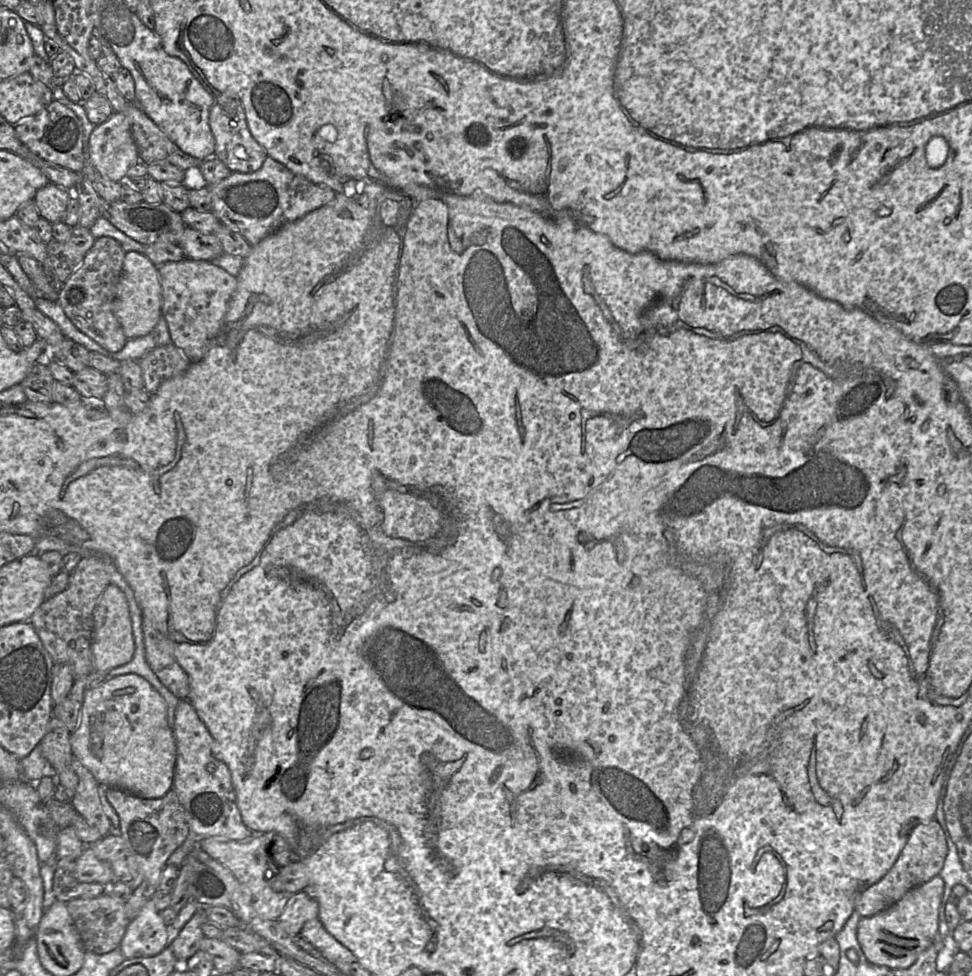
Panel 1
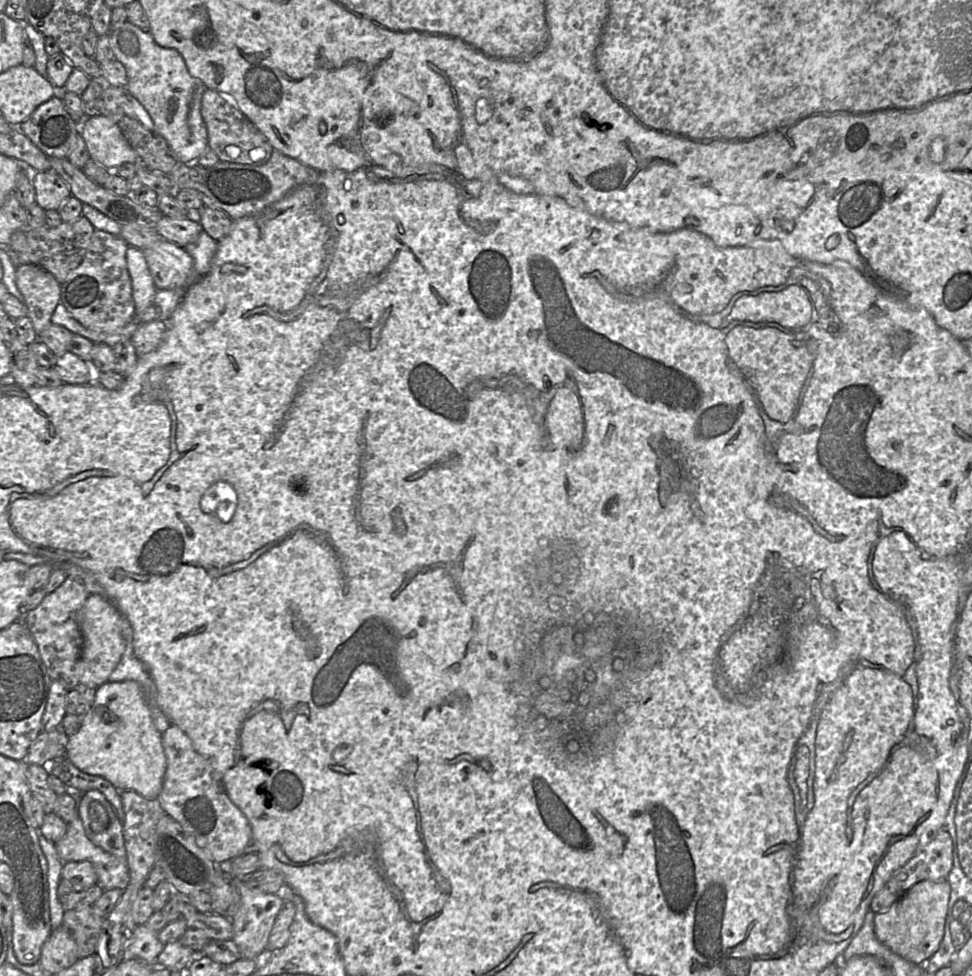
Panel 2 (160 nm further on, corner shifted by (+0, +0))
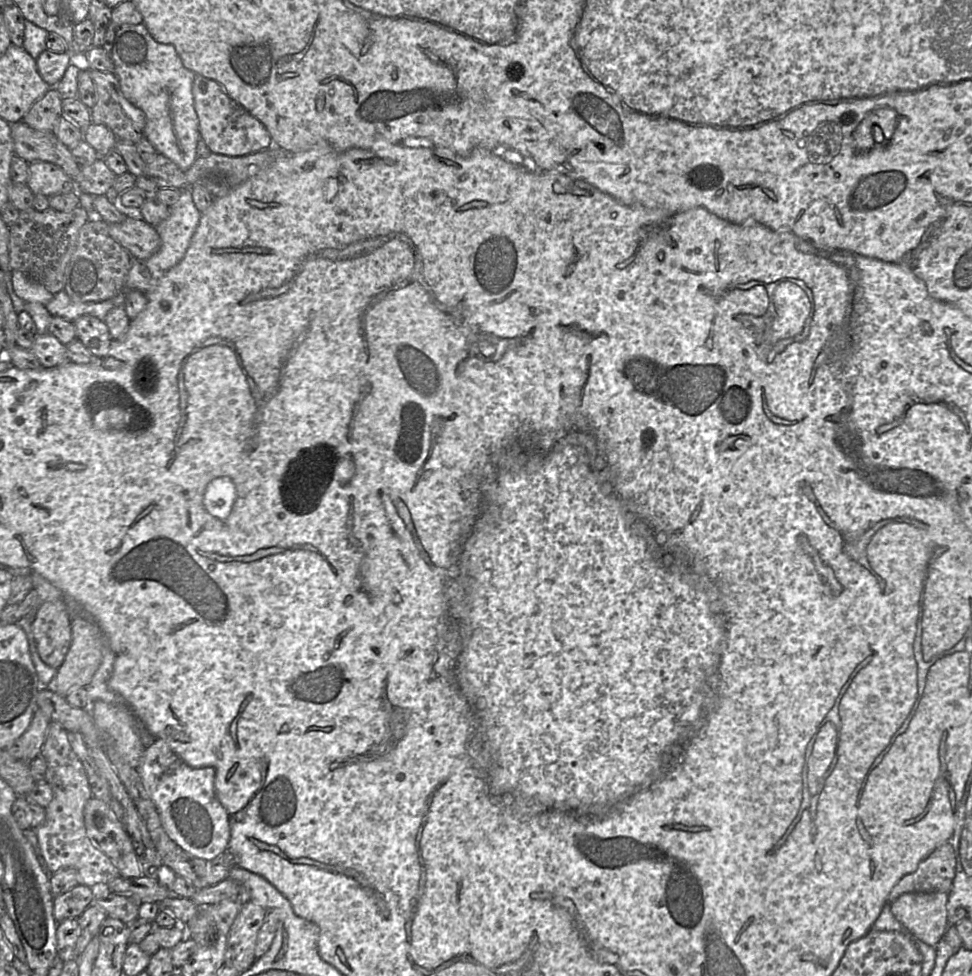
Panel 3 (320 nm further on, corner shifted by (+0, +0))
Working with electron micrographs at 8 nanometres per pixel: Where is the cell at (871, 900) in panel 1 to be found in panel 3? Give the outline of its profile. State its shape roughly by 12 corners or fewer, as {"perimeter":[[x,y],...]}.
{"perimeter":[[950,842],[932,851],[891,889],[886,904],[908,892],[946,892],[956,857]]}

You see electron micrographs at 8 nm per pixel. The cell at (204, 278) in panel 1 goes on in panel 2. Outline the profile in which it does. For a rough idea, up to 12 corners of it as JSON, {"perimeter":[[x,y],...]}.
{"perimeter":[[164,238],[142,251],[157,289],[187,290],[202,277]]}

